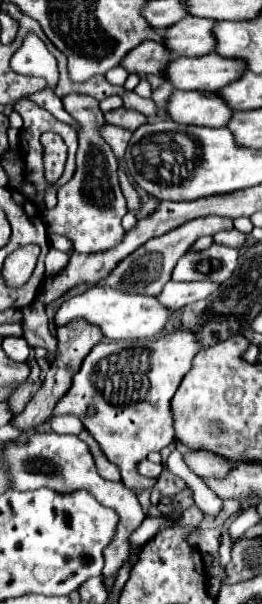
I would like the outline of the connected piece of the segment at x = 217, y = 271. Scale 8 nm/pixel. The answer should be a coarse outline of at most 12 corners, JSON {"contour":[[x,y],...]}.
{"contour":[[212,244],[184,254],[176,282],[230,278],[238,252]]}

